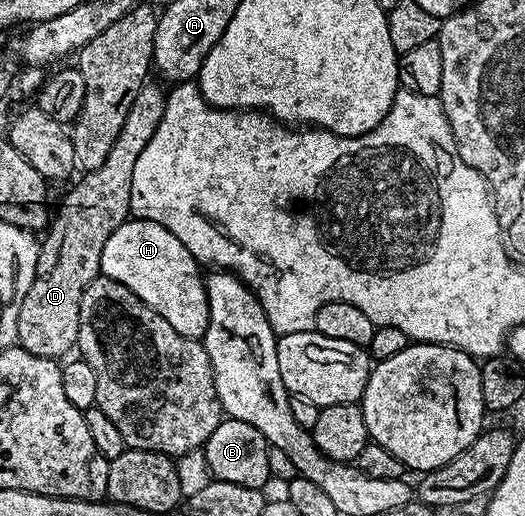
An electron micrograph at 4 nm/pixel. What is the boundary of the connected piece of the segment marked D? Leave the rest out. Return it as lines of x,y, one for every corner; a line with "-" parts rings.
145,82
138,90
138,98
134,98
134,106
130,106
130,114
126,114
126,122
122,122
122,130
118,130
118,138
114,138
106,162
93,172
81,175
81,180
65,194
64,205
57,212
55,209
46,229
48,237
39,241
34,282
30,282
26,298
22,298
16,335
19,347
30,350
30,354
61,358
67,357
67,352
77,347
82,294
86,286
101,275
100,263
106,238
129,219
134,166
138,154
146,150
146,142
150,142
162,120
166,92
152,83

